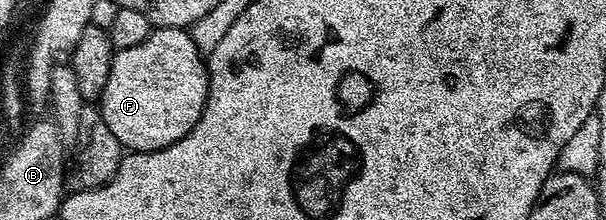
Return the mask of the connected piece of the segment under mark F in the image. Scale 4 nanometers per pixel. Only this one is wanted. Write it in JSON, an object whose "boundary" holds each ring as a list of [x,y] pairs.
{"boundary":[[[162,26],[153,29],[142,44],[113,53],[110,80],[106,80],[106,88],[98,99],[98,117],[104,121],[106,128],[110,128],[110,132],[114,132],[114,136],[118,136],[125,151],[138,154],[154,152],[182,140],[182,136],[198,124],[207,99],[208,67],[191,33],[178,26]]]}

